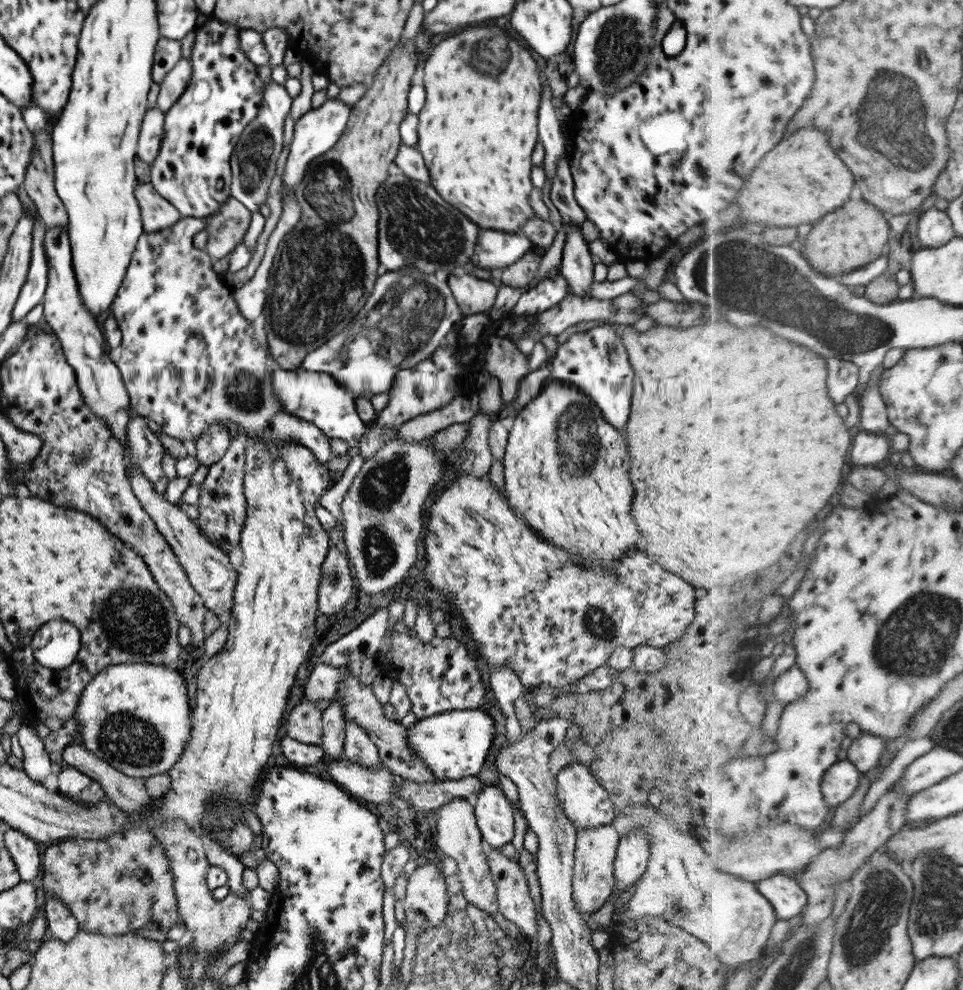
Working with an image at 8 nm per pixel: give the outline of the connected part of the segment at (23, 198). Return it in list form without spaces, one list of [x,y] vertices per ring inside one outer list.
[[[21,185],[17,188],[16,196],[22,206],[22,213],[27,213],[33,219],[33,230],[29,268],[25,282],[21,285],[17,300],[13,309],[11,309],[11,324],[22,320],[33,306],[42,302],[47,286],[47,260],[45,260],[45,252],[43,252],[42,246],[45,227],[39,218],[39,214],[37,214],[37,210],[35,210],[35,206],[33,206],[33,202],[22,190]]]

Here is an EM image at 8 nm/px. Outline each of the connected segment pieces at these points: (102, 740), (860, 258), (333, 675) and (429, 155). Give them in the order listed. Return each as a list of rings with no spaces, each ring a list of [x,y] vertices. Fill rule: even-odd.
[[[107,666],[83,686],[75,710],[71,720],[80,726],[78,744],[119,772],[135,778],[167,772],[183,754],[192,732],[185,680],[173,666]]]
[[[851,199],[841,208],[841,212],[835,210],[831,216],[823,218],[811,230],[811,234],[807,234],[807,244],[803,244],[801,248],[805,248],[802,252],[811,260],[815,271],[833,277],[844,275],[865,264],[875,262],[879,256],[887,252],[891,238],[888,215],[881,212],[872,202],[867,202],[861,200],[861,204],[857,206],[857,202]]]
[[[315,664],[307,678],[304,679],[301,689],[302,700],[309,700],[314,704],[317,703],[317,700],[331,702],[337,683],[345,677],[344,672],[353,672],[353,670],[354,667],[351,665],[333,667],[327,664]]]
[[[491,23],[473,24],[434,46],[424,59],[422,82],[425,104],[416,115],[416,149],[423,158],[429,184],[447,204],[480,230],[519,234],[521,224],[535,217],[527,203],[527,196],[533,188],[529,156],[537,142],[535,118],[543,90],[535,61],[504,29],[499,32],[499,28]],[[490,50],[497,58],[495,64],[490,64],[484,57],[486,53],[491,55]]]

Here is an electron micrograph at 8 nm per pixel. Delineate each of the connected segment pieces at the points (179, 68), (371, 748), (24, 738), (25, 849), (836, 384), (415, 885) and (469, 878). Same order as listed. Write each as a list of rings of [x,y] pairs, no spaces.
[[[179,57],[177,63],[159,81],[159,92],[157,93],[155,107],[160,112],[165,114],[170,110],[170,106],[185,91],[189,77],[191,77],[191,64],[189,64],[188,59]]]
[[[345,722],[342,757],[363,768],[375,768],[380,762],[376,746],[359,726]]]
[[[23,722],[18,727],[15,736],[22,748],[21,768],[23,772],[31,780],[40,783],[45,776],[49,776],[52,764],[43,747],[43,741],[33,727],[24,725]]]
[[[4,826],[3,844],[21,881],[33,880],[39,872],[39,852],[35,841],[19,830]]]
[[[828,358],[829,368],[829,388],[831,388],[831,398],[841,404],[849,394],[855,393],[855,388],[859,384],[859,366],[846,358]]]
[[[431,864],[417,867],[406,878],[405,896],[403,896],[403,908],[406,924],[404,928],[404,952],[407,959],[413,958],[416,948],[415,932],[419,929],[429,928],[441,924],[441,920],[447,914],[447,890],[445,880],[440,870]]]
[[[455,799],[443,804],[436,814],[437,846],[456,863],[456,874],[461,883],[461,892],[467,902],[489,914],[498,910],[496,886],[488,869],[486,858],[481,848],[481,834],[476,825],[473,806],[467,799]]]

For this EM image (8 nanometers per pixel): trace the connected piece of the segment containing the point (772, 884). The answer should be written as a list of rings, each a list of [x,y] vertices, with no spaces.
[[[779,874],[757,882],[758,889],[774,904],[781,920],[791,921],[807,908],[807,891],[790,874]]]

